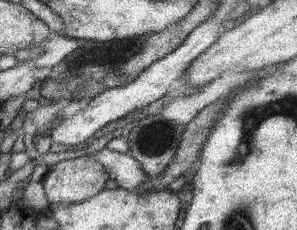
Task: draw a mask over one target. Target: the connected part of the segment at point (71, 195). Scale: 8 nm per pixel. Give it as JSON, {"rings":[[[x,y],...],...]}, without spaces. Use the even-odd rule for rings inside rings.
{"rings":[[[90,155],[66,158],[48,166],[40,181],[51,207],[81,203],[104,190],[109,174]]]}

